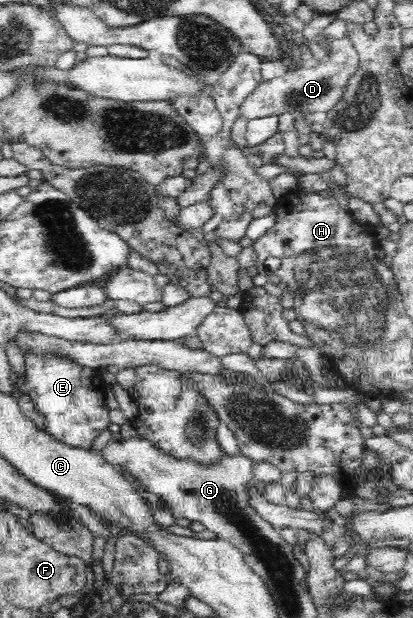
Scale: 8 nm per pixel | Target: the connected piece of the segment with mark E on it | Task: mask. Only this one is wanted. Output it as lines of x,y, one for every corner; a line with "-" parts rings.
28,354
24,360
25,378
18,378
21,394
27,394
35,404
37,412
44,416
44,430
54,440
71,446
90,450
96,437
110,426
110,414
105,403
106,384
94,386
92,378
96,369
78,366
67,358
51,354

